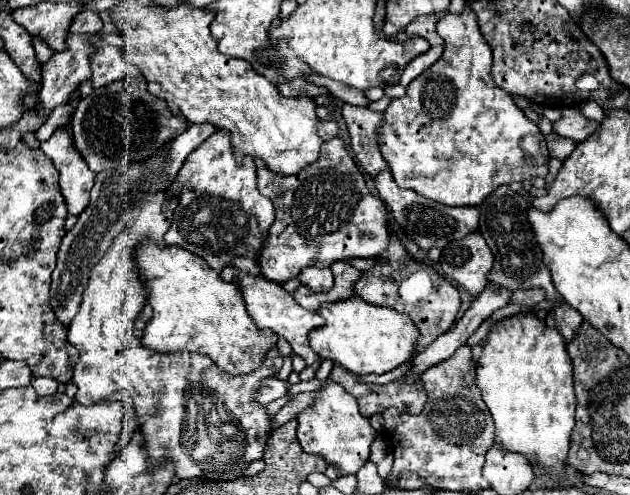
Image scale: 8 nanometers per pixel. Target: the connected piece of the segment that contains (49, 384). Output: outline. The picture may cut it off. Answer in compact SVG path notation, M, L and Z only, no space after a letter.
M33 378L33 380L31 380L31 386L37 390L37 394L41 394L41 396L51 396L51 394L57 392L59 382L55 382L53 378Z

